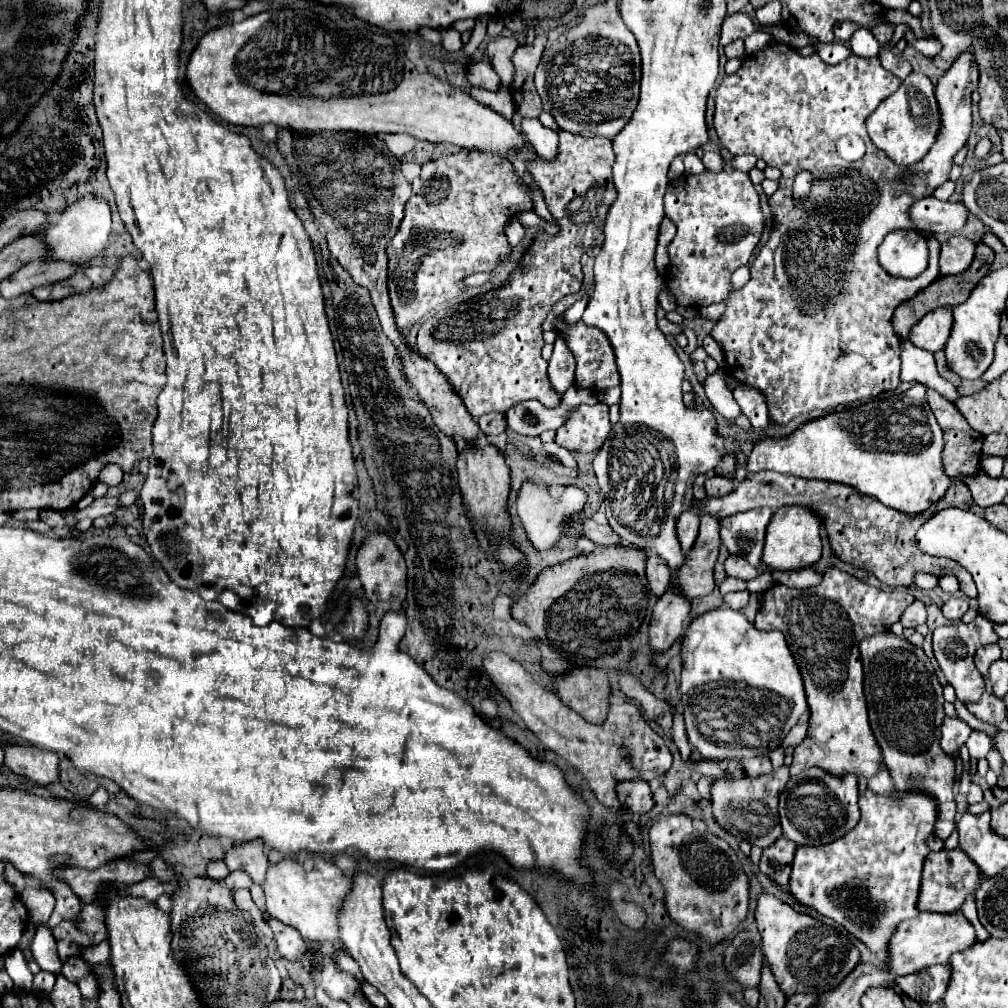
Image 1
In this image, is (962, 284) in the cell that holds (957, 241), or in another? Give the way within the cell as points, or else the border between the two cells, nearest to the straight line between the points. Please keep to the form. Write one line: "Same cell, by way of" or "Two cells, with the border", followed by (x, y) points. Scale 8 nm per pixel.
Two cells, with the border (940, 275), (958, 275), (962, 274), (962, 272), (965, 272), (974, 261), (977, 243)

